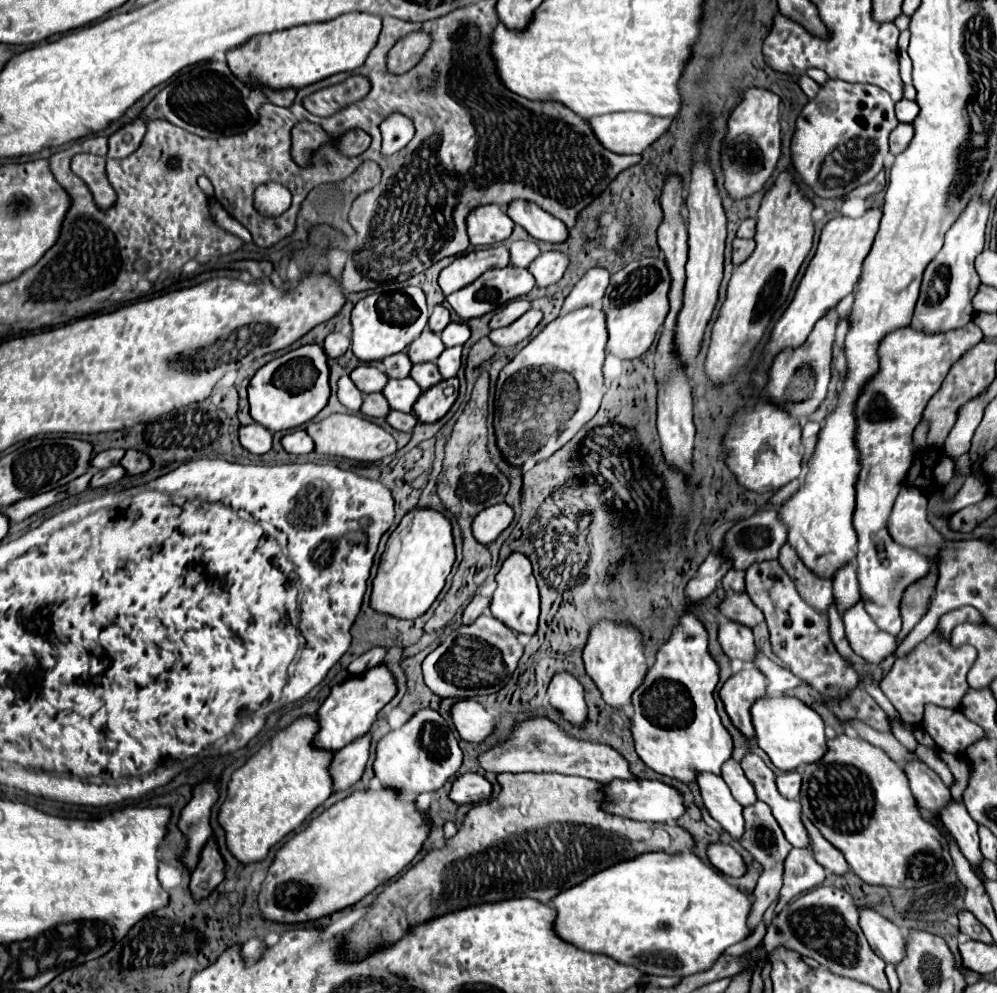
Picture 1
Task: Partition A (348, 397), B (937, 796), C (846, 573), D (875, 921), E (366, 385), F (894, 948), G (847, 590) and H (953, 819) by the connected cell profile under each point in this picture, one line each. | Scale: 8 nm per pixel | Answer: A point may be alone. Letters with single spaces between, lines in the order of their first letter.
A
B
C G
D F
E
H

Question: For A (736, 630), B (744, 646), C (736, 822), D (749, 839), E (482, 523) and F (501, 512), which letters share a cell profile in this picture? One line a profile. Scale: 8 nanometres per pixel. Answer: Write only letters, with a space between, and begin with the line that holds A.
A B
C
D
E F

